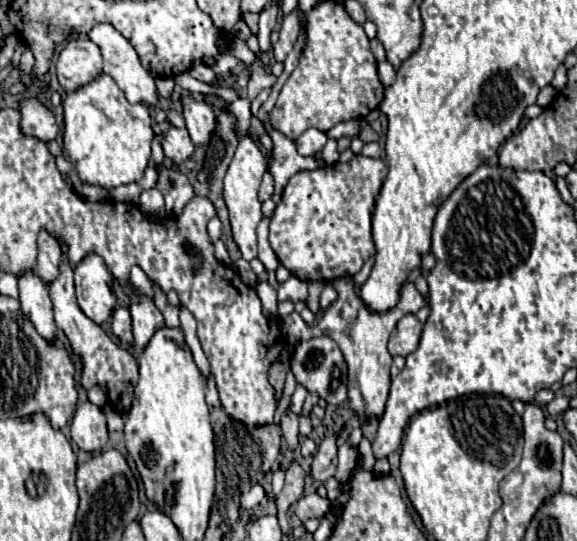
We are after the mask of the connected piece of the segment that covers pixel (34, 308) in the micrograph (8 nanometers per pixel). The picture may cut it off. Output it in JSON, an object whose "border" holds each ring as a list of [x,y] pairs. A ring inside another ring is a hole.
{"border":[[[33,271],[19,277],[19,301],[21,311],[35,325],[37,333],[47,343],[55,343],[59,339],[59,329],[53,321],[53,305],[49,289]]]}

